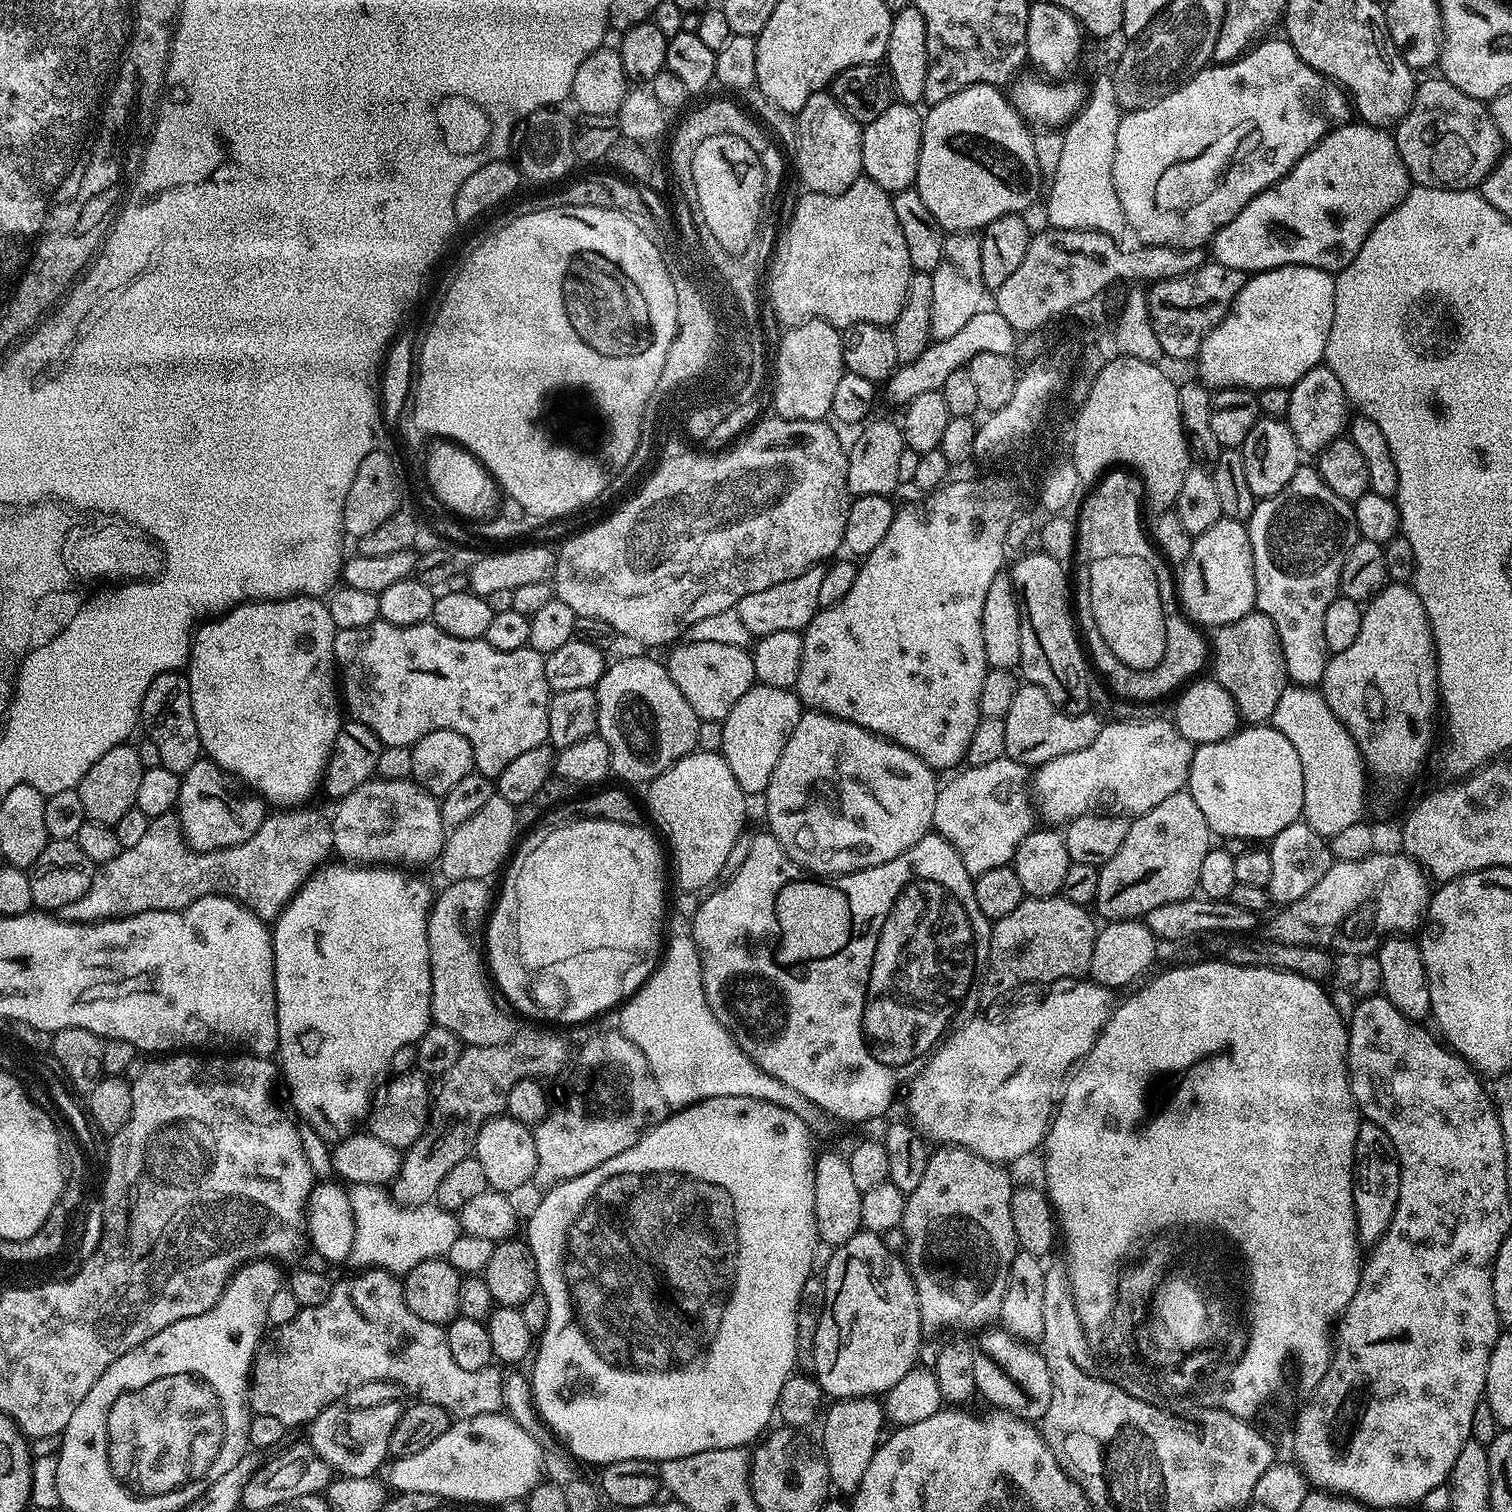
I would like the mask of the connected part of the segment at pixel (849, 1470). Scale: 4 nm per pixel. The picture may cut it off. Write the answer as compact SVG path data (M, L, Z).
M863 1396L862 1398L854 1398L853 1400L837 1400L827 1405L826 1411L823 1413L822 1416L822 1424L823 1420L824 1420L824 1449L822 1449L822 1455L824 1457L824 1461L826 1462L826 1466L828 1467L828 1479L830 1481L831 1487L835 1489L835 1491L837 1488L837 1490L840 1491L837 1493L840 1494L855 1494L855 1492L858 1490L858 1486L862 1482L862 1474L866 1474L866 1466L870 1466L870 1458L874 1458L876 1449L882 1440L882 1435L880 1436L880 1426L881 1425L884 1426L886 1422L886 1417L884 1415L884 1405L883 1403L881 1403L879 1399L870 1396Z

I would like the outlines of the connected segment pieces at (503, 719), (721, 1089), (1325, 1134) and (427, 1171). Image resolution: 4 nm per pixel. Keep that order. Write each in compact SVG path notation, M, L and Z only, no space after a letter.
M378 619L374 622L370 622L370 626L358 626L357 628L341 628L337 631L336 637L334 638L334 654L336 659L334 661L335 667L338 669L338 680L342 685L342 704L346 709L347 715L351 719L357 720L362 726L366 726L369 730L380 739L383 747L406 747L411 749L413 745L424 736L430 734L431 731L438 730L450 730L457 731L458 734L469 740L470 746L473 747L473 762L475 764L475 771L484 776L495 778L502 774L502 770L506 770L506 766L510 766L510 762L514 762L514 758L518 758L518 754L526 754L526 750L534 750L539 744L545 743L548 739L548 702L550 699L550 689L546 682L546 666L544 665L545 653L534 650L533 648L519 648L518 650L494 650L494 646L490 646L482 640L467 640L466 638L450 638L450 634L446 634L442 630L438 630L438 626L431 622L425 622L423 624L415 624L414 626L394 626L390 622Z
M691 935L676 936L669 942L664 961L631 996L632 993L619 1009L619 1031L642 1050L669 1109L689 1108L691 1104L723 1096L749 1096L797 1114L809 1107L808 1099L798 1090L778 1082L778 1078L750 1062L726 1025L716 1018L706 1000L700 952Z
M1220 958L1220 960L1204 960L1204 961L1202 961L1202 962L1201 962L1201 964L1184 964L1184 965L1182 965L1182 966L1181 966L1181 968L1168 968L1168 969L1166 969L1166 970L1165 970L1165 972L1164 972L1164 973L1162 973L1162 974L1161 974L1161 976L1156 976L1156 977L1154 977L1154 978L1153 978L1153 980L1152 980L1152 981L1150 981L1150 982L1149 982L1149 984L1144 984L1144 985L1143 985L1143 984L1144 984L1144 983L1141 983L1141 984L1140 984L1140 985L1139 985L1139 987L1137 987L1137 988L1136 988L1136 989L1135 989L1135 991L1136 991L1136 990L1137 990L1137 992L1136 992L1136 993L1134 993L1134 994L1133 994L1133 996L1128 996L1128 997L1126 997L1126 998L1125 998L1125 1000L1124 1000L1124 1001L1122 1001L1122 1002L1121 1002L1121 1004L1120 1004L1120 1001L1119 1001L1119 1003L1117 1003L1117 1004L1116 1004L1116 1005L1115 1005L1115 1007L1113 1007L1113 1009L1112 1009L1112 1014L1111 1014L1111 1016L1109 1016L1109 1018L1108 1018L1108 1021L1106 1021L1106 1022L1105 1022L1105 1023L1104 1023L1104 1028L1103 1028L1103 1029L1102 1029L1102 1031L1100 1031L1100 1033L1098 1033L1098 1035L1097 1035L1097 1036L1096 1036L1096 1041L1094 1041L1094 1042L1093 1042L1093 1044L1092 1044L1092 1048L1091 1048L1091 1050L1089 1050L1089 1052L1088 1052L1088 1054L1087 1054L1087 1056L1085 1056L1085 1057L1084 1057L1084 1059L1083 1059L1083 1060L1081 1060L1081 1061L1079 1061L1079 1064L1078 1064L1078 1067L1077 1067L1077 1068L1076 1068L1076 1069L1075 1069L1075 1071L1073 1071L1073 1072L1072 1072L1072 1073L1071 1073L1071 1076L1070 1076L1070 1079L1069 1079L1069 1080L1068 1080L1068 1081L1067 1081L1067 1083L1065 1083L1065 1084L1064 1084L1064 1085L1063 1085L1063 1088L1062 1088L1062 1095L1061 1095L1061 1096L1060 1096L1060 1097L1059 1097L1059 1100L1058 1100L1058 1107L1057 1107L1057 1108L1056 1108L1056 1109L1055 1109L1055 1112L1054 1112L1054 1115L1053 1115L1053 1117L1052 1117L1052 1119L1051 1119L1051 1121L1050 1121L1050 1123L1049 1123L1049 1125L1048 1125L1048 1135L1047 1135L1047 1136L1045 1136L1045 1137L1044 1137L1044 1143L1043 1143L1043 1145L1042 1145L1042 1153L1043 1153L1043 1152L1044 1152L1044 1181L1042 1181L1042 1184L1043 1184L1043 1187L1044 1187L1044 1188L1045 1188L1045 1189L1046 1189L1046 1195L1047 1195L1047 1198L1048 1198L1048 1200L1049 1200L1049 1202L1050 1202L1050 1203L1051 1203L1051 1204L1052 1204L1052 1211L1053 1211L1053 1213L1054 1213L1054 1215L1055 1215L1055 1218L1056 1218L1056 1222L1057 1222L1057 1225L1058 1225L1058 1232L1059 1232L1059 1235L1060 1235L1060 1236L1061 1236L1061 1237L1062 1237L1062 1244L1063 1244L1063 1240L1064 1240L1064 1257L1062 1257L1062 1260L1063 1260L1063 1263L1064 1263L1064 1264L1065 1264L1065 1265L1066 1265L1066 1271L1067 1271L1067 1273L1068 1273L1068 1284L1069 1284L1069 1285L1070 1285L1070 1287L1071 1287L1071 1288L1072 1288L1072 1300L1084 1300L1084 1292L1102 1292L1102 1278L1104 1278L1104 1260L1116 1260L1116 1252L1124 1252L1124 1244L1132 1244L1132 1236L1136 1236L1136 1234L1140 1234L1140 1226L1160 1226L1160 1224L1172 1224L1172 1216L1189 1216L1189 1217L1190 1217L1190 1218L1191 1218L1191 1219L1193 1219L1193 1220L1212 1220L1212 1221L1214 1221L1214 1222L1215 1222L1215 1223L1218 1223L1218 1224L1220 1224L1220 1225L1221 1225L1221 1228L1222 1228L1222 1229L1225 1229L1225 1230L1227 1230L1227 1231L1228 1231L1228 1232L1229 1232L1229 1233L1231 1233L1231 1234L1232 1234L1232 1235L1233 1235L1233 1236L1234 1236L1234 1237L1235 1237L1235 1240L1236 1240L1236 1241L1239 1241L1239 1244L1241 1244L1241 1245L1244 1245L1244 1251L1245 1251L1245 1252L1248 1252L1248 1253L1249 1253L1249 1255L1250 1255L1250 1275L1251 1275L1251 1277L1252 1277L1252 1288L1254 1288L1254 1289L1255 1289L1255 1291L1254 1291L1254 1292L1253 1292L1253 1294L1252 1294L1252 1296L1251 1296L1251 1297L1252 1297L1252 1300L1253 1300L1253 1302L1254 1302L1254 1306L1253 1306L1253 1307L1252 1307L1252 1310L1253 1310L1253 1312L1255 1312L1255 1313L1256 1313L1256 1317L1255 1317L1255 1318L1254 1318L1254 1321L1255 1321L1255 1326L1282 1326L1282 1328L1284 1328L1284 1334L1286 1334L1286 1338L1288 1338L1288 1342L1290 1342L1290 1344L1292 1344L1292 1348L1294 1348L1294 1355L1293 1355L1293 1356L1291 1356L1291 1358L1290 1358L1290 1360L1291 1360L1291 1363L1292 1363L1292 1364L1293 1364L1293 1365L1295 1365L1295 1364L1296 1364L1296 1363L1297 1363L1297 1362L1308 1362L1308 1382L1310 1382L1310 1390L1311 1390L1311 1389L1314 1389L1314 1388L1316 1388L1316 1387L1317 1387L1317 1386L1318 1386L1318 1382L1322 1382L1322 1378L1323 1378L1323 1377L1324 1377L1324 1375L1325 1375L1325 1374L1326 1374L1326 1370L1327 1370L1327 1369L1328 1369L1328 1362L1329 1362L1329 1360L1331 1360L1331 1359L1332 1359L1332 1357L1333 1357L1333 1355L1334 1355L1334 1348L1333 1348L1333 1345L1332 1345L1332 1344L1331 1344L1331 1343L1330 1343L1330 1332L1329 1332L1329 1336L1328 1336L1328 1319L1330 1319L1330 1318L1331 1318L1331 1316L1332 1316L1332 1308L1337 1308L1337 1310L1343 1310L1343 1309L1345 1309L1345 1308L1347 1308L1347 1306L1348 1306L1348 1304L1349 1304L1349 1302L1350 1302L1350 1301L1351 1301L1351 1300L1352 1300L1352 1299L1353 1299L1353 1298L1354 1298L1354 1294L1355 1294L1355 1293L1356 1293L1356 1291L1357 1291L1357 1290L1358 1290L1358 1282L1359 1282L1359 1281L1360 1281L1360 1270L1361 1270L1361 1267L1362 1267L1362 1252L1361 1252L1361 1256L1360 1256L1360 1251L1362 1251L1362 1245L1361 1245L1361 1242L1360 1242L1360 1237L1359 1237L1359 1236L1357 1236L1357 1235L1356 1235L1356 1215L1355 1215L1355 1214L1354 1214L1354 1190L1353 1190L1353 1189L1352 1189L1352 1166L1353 1166L1353 1164L1355 1164L1355 1163L1356 1163L1356 1139L1357 1139L1357 1138L1358 1138L1358 1130L1359 1130L1359 1129L1360 1129L1360 1126L1361 1126L1361 1123L1362 1123L1362 1117L1361 1117L1361 1115L1360 1115L1360 1113L1359 1113L1359 1111L1358 1111L1358 1109L1357 1109L1357 1107L1356 1107L1356 1100L1355 1100L1355 1099L1354 1099L1354 1098L1353 1098L1353 1097L1352 1097L1352 1087L1351 1087L1351 1086L1349 1086L1349 1084L1348 1084L1348 1030L1347 1030L1347 1027L1346 1027L1346 1020L1345 1020L1345 1017L1343 1017L1343 1018L1342 1018L1342 1017L1340 1017L1340 1012L1339 1012L1339 1010L1338 1010L1338 1009L1336 1009L1336 1008L1335 1008L1335 1006L1334 1006L1334 1005L1332 1005L1332 1000L1331 1000L1331 998L1330 998L1330 997L1328 997L1328 996L1327 996L1327 994L1326 994L1326 993L1324 993L1324 992L1323 992L1323 990L1322 990L1322 989L1320 989L1320 988L1323 988L1323 987L1321 987L1321 985L1320 985L1320 984L1319 984L1319 983L1317 983L1317 981L1315 981L1315 980L1311 980L1311 979L1310 979L1310 978L1302 978L1302 977L1301 977L1301 976L1299 976L1299 975L1298 975L1298 974L1294 974L1294 973L1293 973L1293 972L1286 972L1286 971L1284 971L1284 969L1282 969L1282 968L1255 968L1255 967L1254 967L1254 966L1242 966L1242 965L1241 965L1241 964L1229 964L1229 963L1228 963L1228 961L1227 961L1227 959L1224 959L1224 958Z
M532 1028L529 1032L517 1031L505 1044L489 1048L465 1047L460 1057L445 1072L440 1081L440 1089L434 1092L434 1103L430 1109L430 1130L425 1130L418 1139L403 1153L400 1162L400 1173L390 1185L392 1199L402 1205L420 1205L435 1201L438 1186L442 1186L442 1178L458 1166L458 1162L469 1159L473 1155L478 1138L478 1130L493 1116L501 1115L508 1107L510 1090L523 1080L547 1081L548 1076L563 1073L570 1059L570 1048L560 1036L552 1032L539 1032Z

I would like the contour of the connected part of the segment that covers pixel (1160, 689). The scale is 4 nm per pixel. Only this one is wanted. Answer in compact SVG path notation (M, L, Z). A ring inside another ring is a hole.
M1156 558L1152 561L1154 575L1160 580L1160 587L1164 588L1164 621L1166 622L1166 650L1162 654L1162 662L1150 670L1134 670L1126 666L1126 662L1121 662L1114 658L1114 650L1110 646L1104 648L1104 644L1092 644L1086 650L1090 657L1090 664L1093 669L1100 671L1102 679L1108 683L1108 688L1116 696L1121 696L1124 700L1133 700L1136 704L1148 704L1151 700L1160 700L1163 696L1179 693L1185 685L1193 678L1199 677L1200 672L1209 663L1210 644L1199 627L1189 620L1182 611L1178 603L1178 584L1174 579L1174 572L1163 559Z

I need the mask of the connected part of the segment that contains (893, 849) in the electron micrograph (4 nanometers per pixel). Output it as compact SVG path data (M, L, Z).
M808 710L801 715L800 720L794 726L794 730L790 734L790 738L786 742L786 746L782 750L782 758L778 758L778 766L774 766L774 774L770 774L770 782L768 783L768 791L763 797L764 800L764 812L768 815L768 824L766 824L767 831L772 833L774 838L778 838L778 842L786 850L786 854L794 862L798 862L800 867L821 876L835 876L841 872L857 872L862 868L869 868L872 865L878 865L882 862L888 862L890 858L894 858L900 852L904 852L905 849L909 848L923 837L929 829L933 827L932 819L934 818L934 802L936 801L936 794L938 791L938 779L936 780L937 773L930 767L928 763L923 760L918 754L914 754L910 750L903 748L902 746L895 744L893 740L887 740L885 736L876 736L870 730L866 730L862 726L858 726L854 722L846 722L842 718L837 716L829 716L828 713L819 710Z

